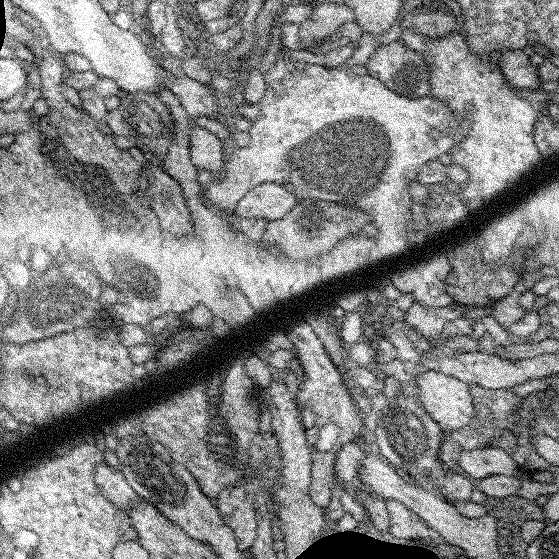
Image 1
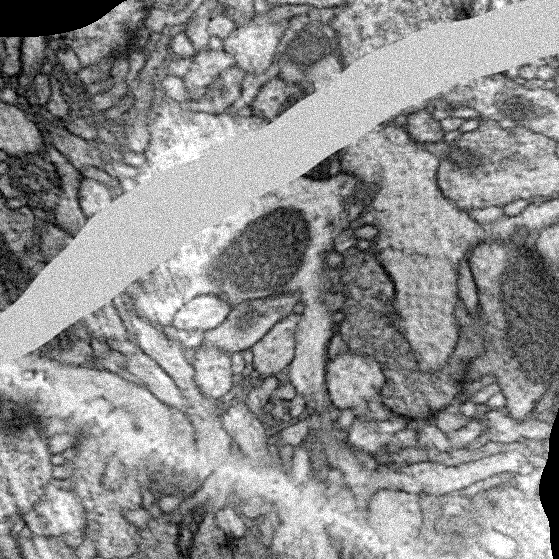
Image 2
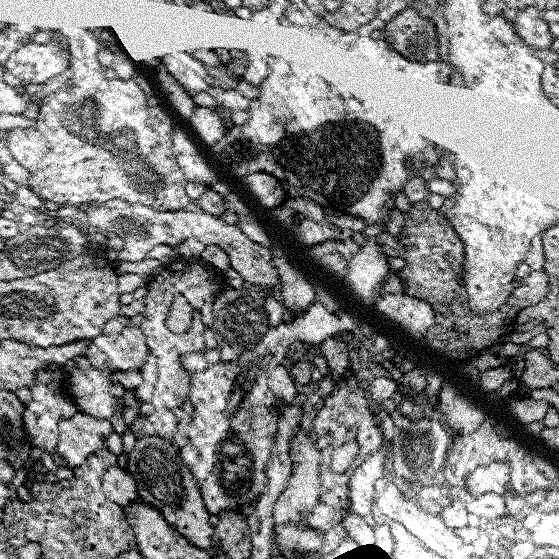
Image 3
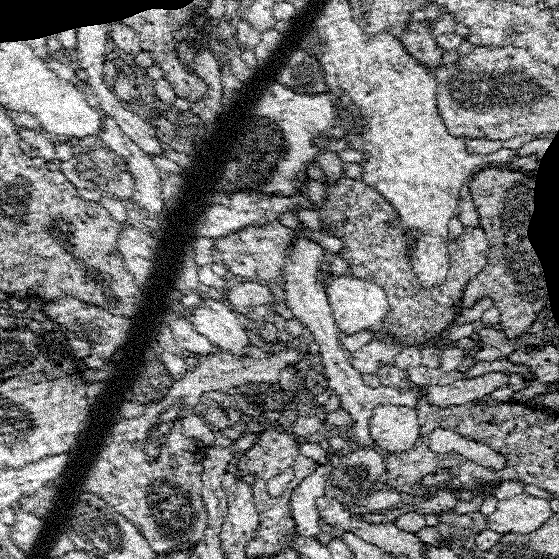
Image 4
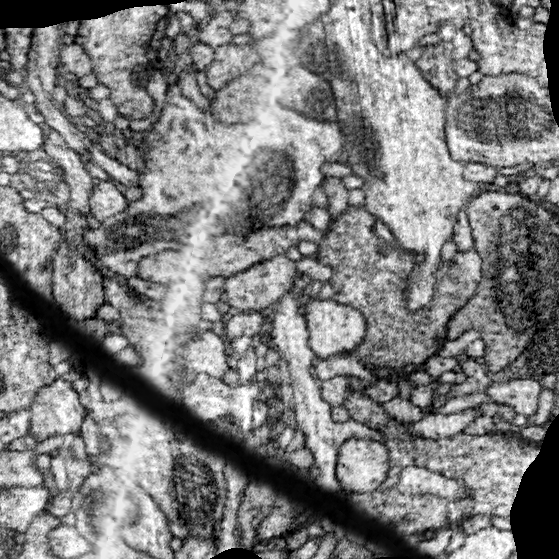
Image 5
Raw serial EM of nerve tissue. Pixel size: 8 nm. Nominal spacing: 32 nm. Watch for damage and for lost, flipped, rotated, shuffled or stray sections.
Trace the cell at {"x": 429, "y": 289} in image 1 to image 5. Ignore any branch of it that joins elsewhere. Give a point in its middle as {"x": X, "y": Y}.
{"x": 332, "y": 330}

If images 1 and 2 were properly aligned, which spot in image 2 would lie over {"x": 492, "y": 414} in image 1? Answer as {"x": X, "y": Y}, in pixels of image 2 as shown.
{"x": 440, "y": 520}

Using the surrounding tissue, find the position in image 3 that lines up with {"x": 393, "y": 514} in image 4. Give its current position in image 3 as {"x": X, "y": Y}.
{"x": 442, "y": 510}

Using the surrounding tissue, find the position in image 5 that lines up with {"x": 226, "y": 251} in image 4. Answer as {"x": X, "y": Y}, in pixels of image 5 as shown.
{"x": 233, "y": 289}

